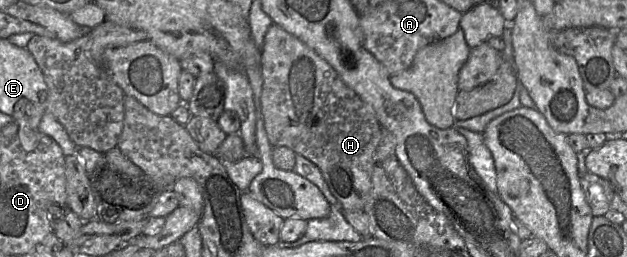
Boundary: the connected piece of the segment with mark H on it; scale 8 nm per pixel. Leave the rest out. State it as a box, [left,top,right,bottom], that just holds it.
[261,23,382,210]

